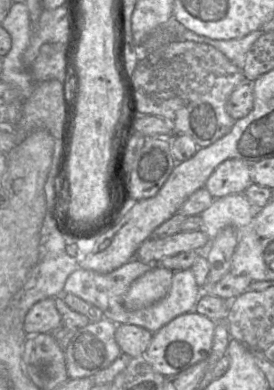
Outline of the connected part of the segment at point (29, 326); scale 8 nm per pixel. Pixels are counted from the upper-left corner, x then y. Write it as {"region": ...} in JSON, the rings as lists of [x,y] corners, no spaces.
{"region":[[[54,298],[36,302],[27,312],[24,319],[24,331],[27,335],[50,333],[62,321]]]}

